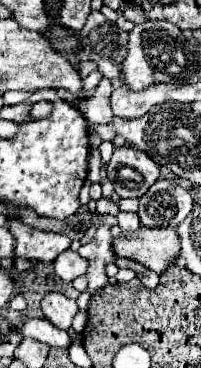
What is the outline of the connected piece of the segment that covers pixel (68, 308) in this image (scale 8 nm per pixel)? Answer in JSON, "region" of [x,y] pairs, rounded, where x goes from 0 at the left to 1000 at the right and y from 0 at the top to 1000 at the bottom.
{"region":[[[254,793],[214,810],[204,821],[214,832],[214,853],[224,864],[284,886],[284,891],[313,891],[313,897],[343,897],[353,891],[353,870],[363,859],[383,853],[383,826],[373,815],[294,799],[294,793]]]}

